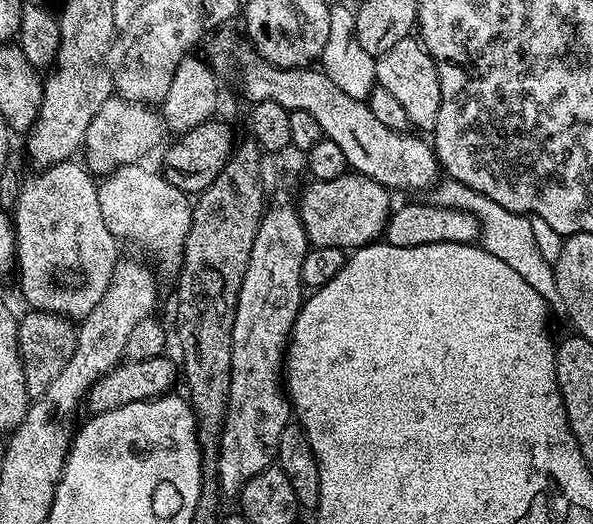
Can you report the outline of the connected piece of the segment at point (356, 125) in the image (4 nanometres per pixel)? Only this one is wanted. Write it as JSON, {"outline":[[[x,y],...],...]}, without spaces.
{"outline":[[[231,29],[215,33],[220,35],[212,37],[206,54],[211,66],[219,73],[229,70],[231,63],[235,63],[239,70],[239,83],[251,103],[277,101],[277,105],[285,105],[287,111],[309,113],[309,117],[314,117],[317,125],[321,125],[324,136],[329,141],[334,141],[341,148],[341,153],[345,153],[348,168],[377,181],[382,187],[396,192],[403,191],[406,187],[430,188],[440,178],[439,158],[428,140],[426,143],[425,140],[418,139],[423,138],[418,134],[394,131],[389,129],[389,125],[377,121],[373,109],[369,109],[364,100],[349,97],[349,93],[337,89],[337,85],[333,85],[331,78],[322,69],[311,65],[288,68],[273,65],[261,58],[242,38],[239,40],[233,32],[227,30]]]}

